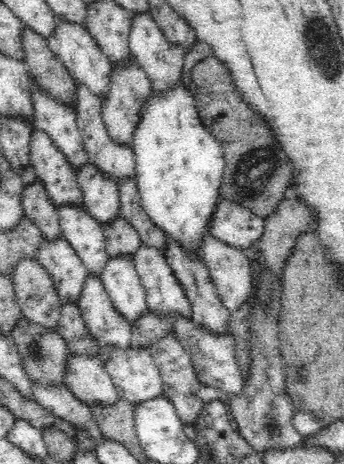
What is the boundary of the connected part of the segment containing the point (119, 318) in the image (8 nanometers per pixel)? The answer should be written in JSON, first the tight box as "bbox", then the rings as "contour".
{"bbox":[78,273,132,349],"contour":[[[88,273],[81,291],[81,299],[79,299],[78,307],[80,308],[81,315],[87,325],[89,332],[95,337],[97,347],[111,346],[113,348],[125,349],[131,346],[131,329],[132,324],[128,323],[119,311],[115,310],[103,282],[100,277],[96,277]]]}

